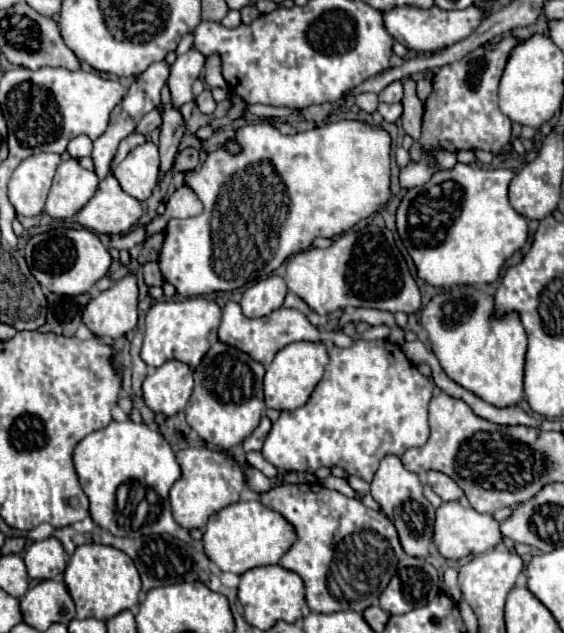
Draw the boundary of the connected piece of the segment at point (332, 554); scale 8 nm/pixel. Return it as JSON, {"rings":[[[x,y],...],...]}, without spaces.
{"rings":[[[283,484],[265,494],[261,494],[261,502],[277,512],[281,512],[297,530],[299,540],[287,550],[281,558],[281,566],[293,570],[305,582],[307,604],[313,612],[331,614],[339,610],[363,612],[365,608],[379,602],[379,594],[387,588],[391,580],[391,568],[397,564],[397,556],[401,550],[397,530],[393,522],[377,510],[365,508],[359,500],[347,498],[337,490],[329,490],[317,484]]]}

